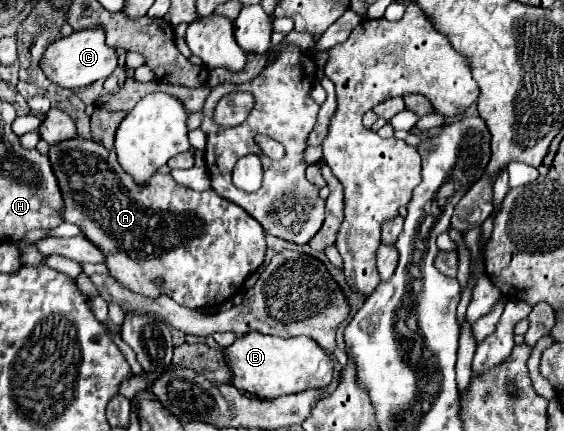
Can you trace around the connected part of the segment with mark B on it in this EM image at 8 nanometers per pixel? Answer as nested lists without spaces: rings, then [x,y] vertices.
[[[244,334],[232,346],[224,348],[224,356],[232,368],[234,380],[232,384],[242,392],[252,392],[262,400],[274,400],[282,394],[296,394],[308,388],[326,388],[334,378],[334,360],[308,336],[298,338],[276,338],[266,334]]]

